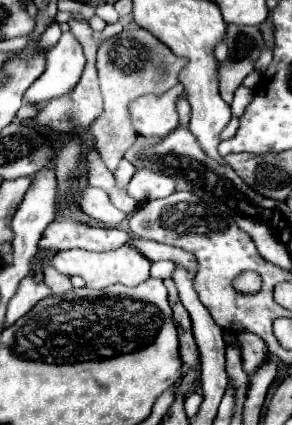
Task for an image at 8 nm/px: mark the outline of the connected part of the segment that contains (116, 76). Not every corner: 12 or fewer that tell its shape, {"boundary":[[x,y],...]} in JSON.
{"boundary":[[160,40],[98,50],[104,112],[96,150],[110,172],[136,140],[128,102],[176,86],[184,60]]}

